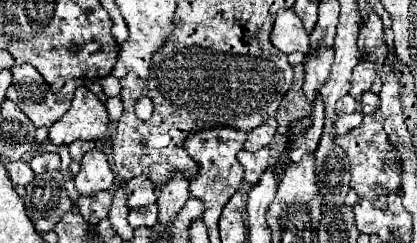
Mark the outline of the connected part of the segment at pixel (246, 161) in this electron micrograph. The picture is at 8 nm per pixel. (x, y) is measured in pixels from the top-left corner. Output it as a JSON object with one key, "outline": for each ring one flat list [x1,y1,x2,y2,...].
{"outline":[[264,147,256,153,240,151,238,161,244,167,244,181,250,183,250,185,256,185,260,181,260,175,264,173,264,169,268,169,268,159,270,159,270,149,268,147]]}

